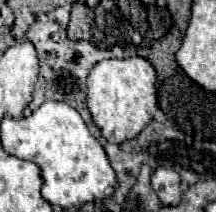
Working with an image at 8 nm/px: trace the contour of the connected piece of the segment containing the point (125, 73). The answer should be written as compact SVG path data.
M110 58L98 62L88 74L88 92L86 92L86 106L94 124L100 128L102 136L112 142L120 144L132 140L142 128L152 120L154 110L158 108L156 100L156 72L152 64L144 58Z

